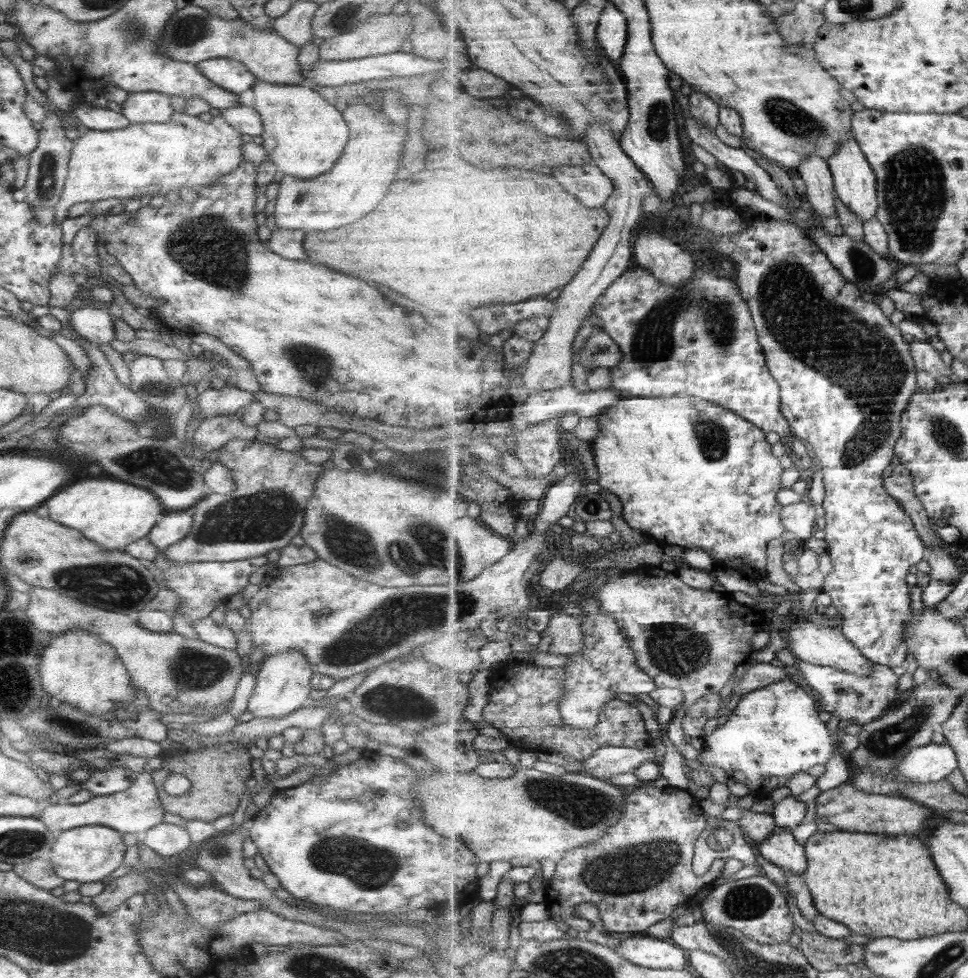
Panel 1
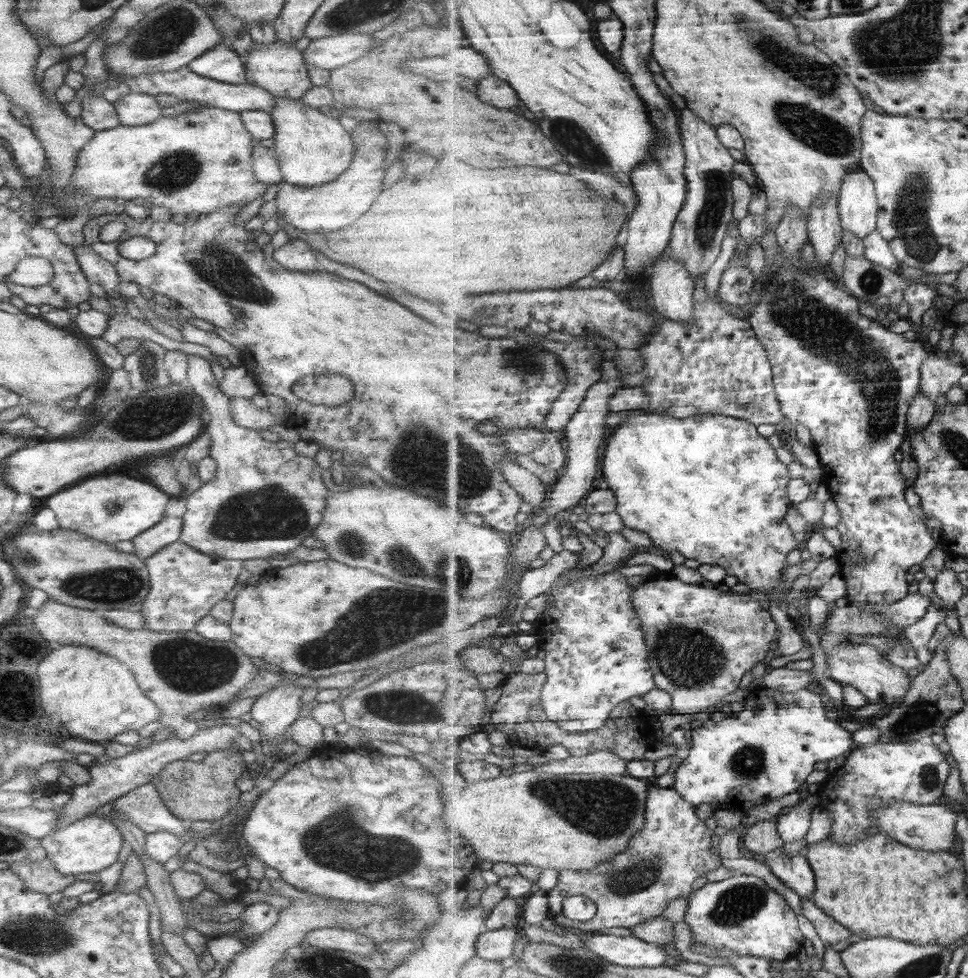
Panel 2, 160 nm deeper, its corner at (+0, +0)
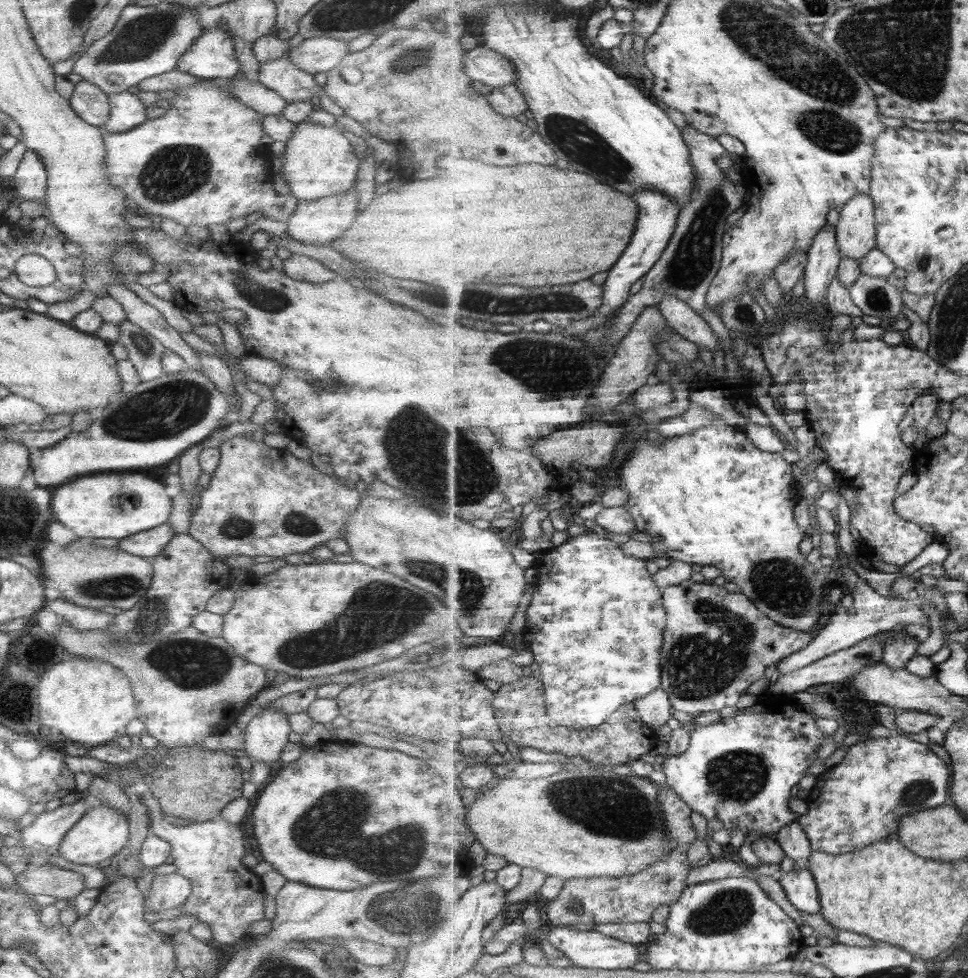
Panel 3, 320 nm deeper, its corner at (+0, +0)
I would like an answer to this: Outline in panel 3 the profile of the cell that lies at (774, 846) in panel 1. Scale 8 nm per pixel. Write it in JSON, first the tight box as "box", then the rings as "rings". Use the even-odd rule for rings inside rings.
{"box":[780,868,821,914],"rings":[[[790,868],[780,878],[788,899],[801,911],[809,914],[821,913],[820,892],[813,873],[803,868]]]}

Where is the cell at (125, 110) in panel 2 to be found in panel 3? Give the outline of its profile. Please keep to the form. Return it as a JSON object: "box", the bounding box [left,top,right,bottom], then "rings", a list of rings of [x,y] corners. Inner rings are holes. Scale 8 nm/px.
{"box":[102,90,146,134],"rings":[[[126,90],[108,95],[108,115],[102,128],[109,134],[127,132],[146,120],[145,106],[137,95]]]}

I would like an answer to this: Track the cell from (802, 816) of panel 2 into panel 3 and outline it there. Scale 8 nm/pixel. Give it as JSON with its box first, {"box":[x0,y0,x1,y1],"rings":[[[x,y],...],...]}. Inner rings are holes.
{"box":[777,821,813,869],"rings":[[[798,821],[793,825],[789,824],[783,827],[779,835],[777,835],[779,844],[786,852],[786,856],[794,861],[792,868],[807,869],[810,865],[810,858],[813,854],[812,842],[801,829]]]}

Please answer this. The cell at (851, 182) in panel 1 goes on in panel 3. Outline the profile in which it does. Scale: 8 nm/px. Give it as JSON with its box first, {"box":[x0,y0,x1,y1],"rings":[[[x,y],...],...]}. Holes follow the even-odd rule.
{"box":[837,194,876,260],"rings":[[[858,194],[839,212],[837,243],[841,255],[857,260],[876,248],[876,205],[870,194]]]}

